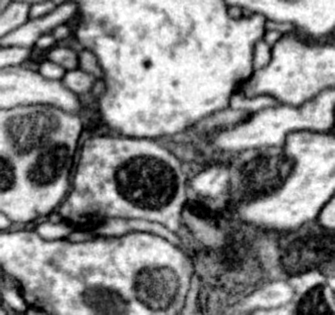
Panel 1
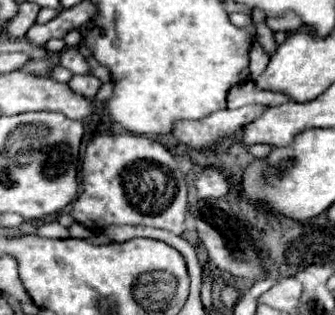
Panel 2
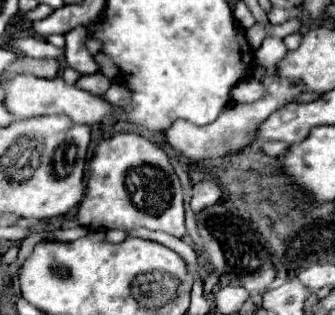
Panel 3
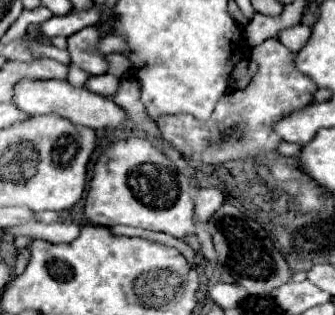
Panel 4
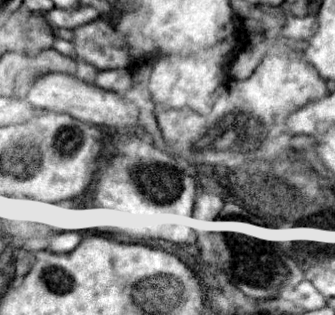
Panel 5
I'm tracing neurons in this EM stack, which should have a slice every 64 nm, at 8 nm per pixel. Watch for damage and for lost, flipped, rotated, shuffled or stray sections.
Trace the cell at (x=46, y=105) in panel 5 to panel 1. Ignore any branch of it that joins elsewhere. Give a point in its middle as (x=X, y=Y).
(x=8, y=87)

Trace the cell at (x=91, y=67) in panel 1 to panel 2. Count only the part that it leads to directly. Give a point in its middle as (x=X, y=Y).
(x=100, y=71)

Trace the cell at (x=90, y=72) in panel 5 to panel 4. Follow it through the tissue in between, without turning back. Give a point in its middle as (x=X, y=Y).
(x=77, y=77)

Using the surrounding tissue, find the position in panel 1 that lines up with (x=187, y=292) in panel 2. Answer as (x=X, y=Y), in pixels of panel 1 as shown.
(x=186, y=291)

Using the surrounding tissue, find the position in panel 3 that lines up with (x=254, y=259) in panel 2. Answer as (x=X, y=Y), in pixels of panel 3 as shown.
(x=251, y=262)

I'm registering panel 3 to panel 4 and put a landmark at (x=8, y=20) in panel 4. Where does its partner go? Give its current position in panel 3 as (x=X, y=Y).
(x=8, y=16)

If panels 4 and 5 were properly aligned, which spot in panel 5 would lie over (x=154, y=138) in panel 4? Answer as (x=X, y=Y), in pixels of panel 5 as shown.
(x=155, y=134)

